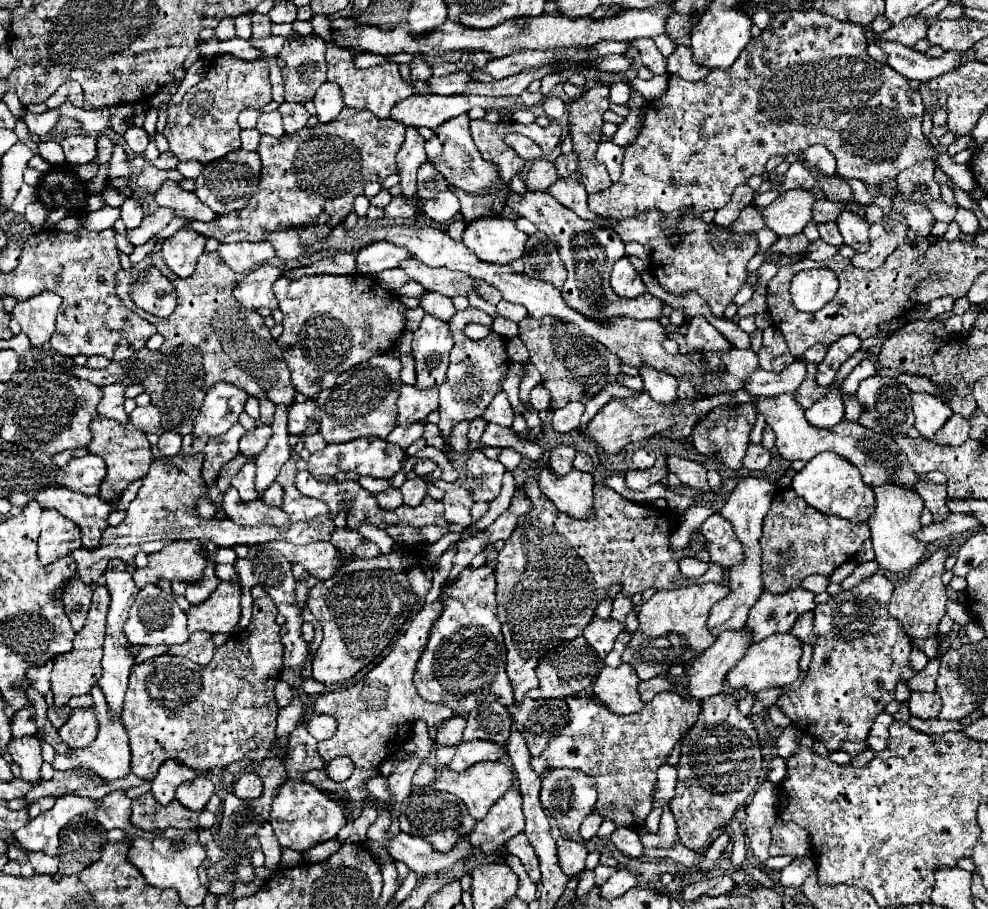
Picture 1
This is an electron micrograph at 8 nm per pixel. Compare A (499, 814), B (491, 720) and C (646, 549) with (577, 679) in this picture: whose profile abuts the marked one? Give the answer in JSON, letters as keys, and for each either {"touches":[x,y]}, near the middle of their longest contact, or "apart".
{"A":"apart","B":"apart","C":{"touches":[536,675]}}

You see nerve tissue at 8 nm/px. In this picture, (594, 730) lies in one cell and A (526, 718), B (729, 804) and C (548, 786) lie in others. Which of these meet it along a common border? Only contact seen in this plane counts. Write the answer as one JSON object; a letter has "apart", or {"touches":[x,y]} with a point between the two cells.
{"A":{"touches":[558,733]},"B":{"touches":[693,724]},"C":{"touches":[587,775]}}

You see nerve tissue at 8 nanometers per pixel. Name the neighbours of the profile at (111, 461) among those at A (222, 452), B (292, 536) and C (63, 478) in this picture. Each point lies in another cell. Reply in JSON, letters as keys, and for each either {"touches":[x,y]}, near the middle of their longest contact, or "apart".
{"A":"apart","B":{"touches":[149,467]},"C":{"touches":[105,467]}}

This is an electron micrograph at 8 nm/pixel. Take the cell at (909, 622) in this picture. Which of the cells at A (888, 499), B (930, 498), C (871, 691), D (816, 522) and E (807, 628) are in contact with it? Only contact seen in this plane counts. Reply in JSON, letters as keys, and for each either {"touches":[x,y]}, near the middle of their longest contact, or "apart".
{"A":{"touches":[913,566]},"B":"apart","C":{"touches":[896,617]},"D":"apart","E":"apart"}

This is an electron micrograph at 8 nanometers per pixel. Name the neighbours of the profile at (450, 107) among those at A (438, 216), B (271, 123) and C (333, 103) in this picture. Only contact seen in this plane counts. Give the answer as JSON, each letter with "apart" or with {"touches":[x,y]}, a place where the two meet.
{"A":"apart","B":"apart","C":"apart"}

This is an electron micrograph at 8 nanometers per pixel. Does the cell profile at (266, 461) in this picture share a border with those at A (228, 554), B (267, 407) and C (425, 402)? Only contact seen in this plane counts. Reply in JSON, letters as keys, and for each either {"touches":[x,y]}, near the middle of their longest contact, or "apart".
{"A":"apart","B":{"touches":[273,415]},"C":"apart"}

